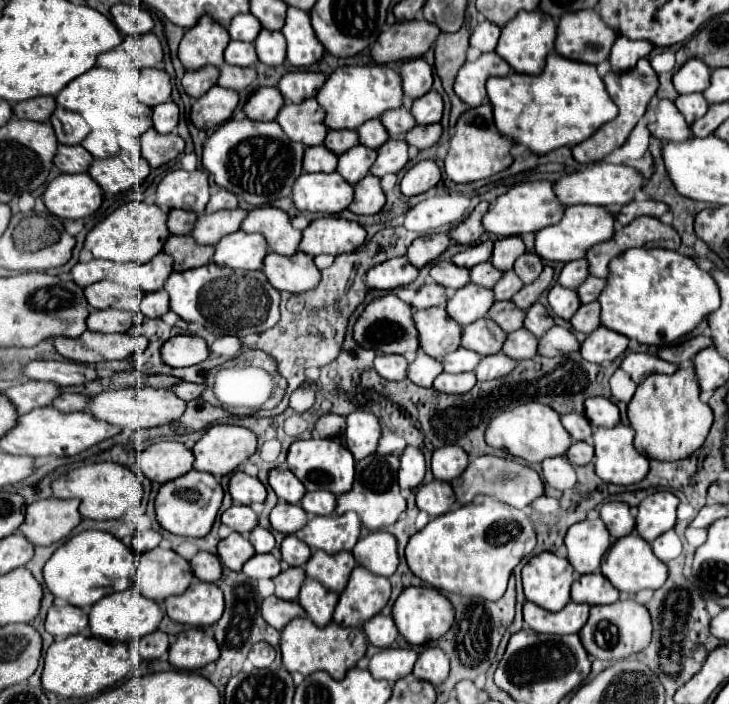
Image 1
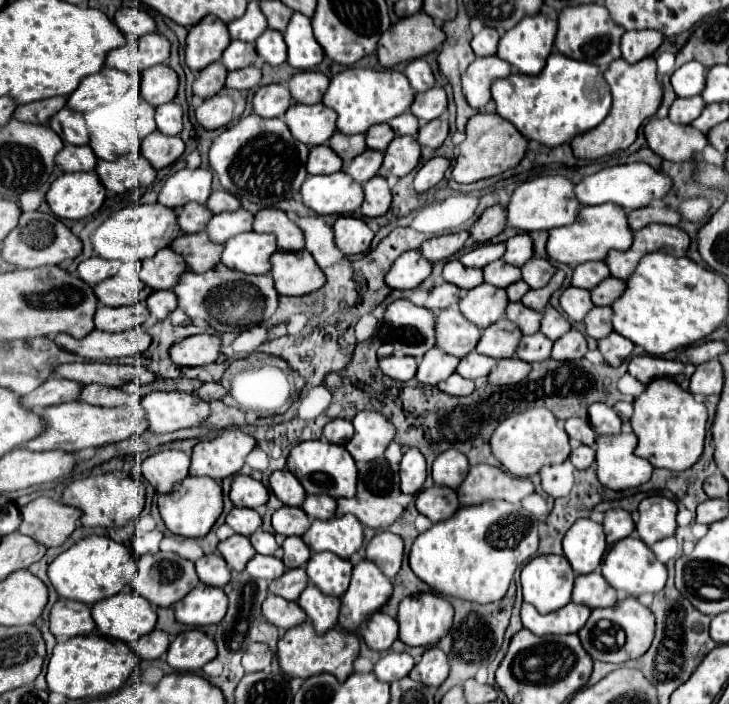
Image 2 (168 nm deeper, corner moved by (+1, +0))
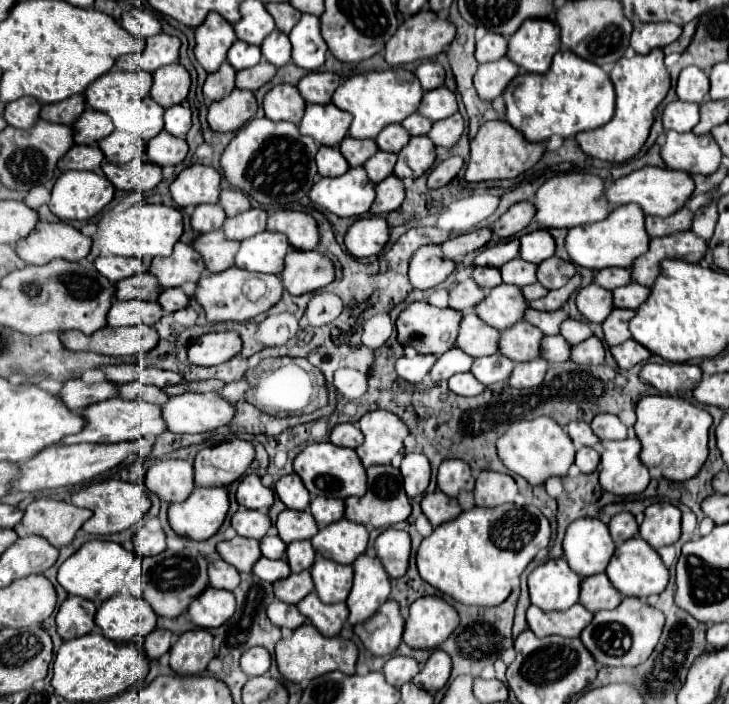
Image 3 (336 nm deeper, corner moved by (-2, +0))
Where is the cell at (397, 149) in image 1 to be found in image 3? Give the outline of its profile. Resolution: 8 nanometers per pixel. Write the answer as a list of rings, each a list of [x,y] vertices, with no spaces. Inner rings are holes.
[[[413,136],[397,154],[393,174],[397,178],[419,178],[435,162],[435,146],[427,136]]]

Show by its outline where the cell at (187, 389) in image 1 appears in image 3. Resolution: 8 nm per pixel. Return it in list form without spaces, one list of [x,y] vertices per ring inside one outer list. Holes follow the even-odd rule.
[[[245,380],[231,382],[231,384],[225,384],[225,386],[221,388],[219,396],[221,396],[221,398],[225,398],[229,404],[235,404],[235,402],[239,402],[239,400],[243,398],[243,394],[245,394],[245,390],[247,390],[247,388],[249,388],[249,384],[247,384]]]

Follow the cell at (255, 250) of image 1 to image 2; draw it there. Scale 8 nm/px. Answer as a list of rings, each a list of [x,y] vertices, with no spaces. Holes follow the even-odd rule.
[[[246,232],[230,238],[224,244],[222,264],[246,274],[270,272],[270,256],[278,250],[274,234]]]

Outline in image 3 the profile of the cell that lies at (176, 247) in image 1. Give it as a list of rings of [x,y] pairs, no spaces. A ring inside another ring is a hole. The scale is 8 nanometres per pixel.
[[[215,230],[215,232],[207,232],[207,234],[197,236],[191,242],[191,246],[203,256],[205,268],[209,272],[223,272],[233,266],[233,258],[237,254],[239,242],[227,240],[221,230]]]

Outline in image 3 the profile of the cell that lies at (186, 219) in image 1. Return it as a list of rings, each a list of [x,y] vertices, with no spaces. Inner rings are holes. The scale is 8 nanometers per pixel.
[[[199,204],[199,206],[195,206],[195,210],[191,214],[191,226],[199,234],[213,232],[223,226],[225,218],[227,216],[219,204]]]

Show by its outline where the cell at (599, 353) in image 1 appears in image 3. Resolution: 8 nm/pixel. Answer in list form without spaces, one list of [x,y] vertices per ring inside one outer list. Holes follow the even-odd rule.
[[[627,340],[623,344],[611,346],[609,350],[611,350],[613,358],[617,360],[619,368],[633,368],[635,364],[641,364],[651,356],[651,352],[645,346],[641,346],[639,342],[635,342],[635,340]]]

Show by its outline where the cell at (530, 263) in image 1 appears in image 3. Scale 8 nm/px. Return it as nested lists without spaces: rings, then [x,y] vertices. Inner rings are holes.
[[[547,258],[537,266],[537,282],[547,290],[555,290],[563,286],[575,274],[575,264],[565,262],[561,258]]]

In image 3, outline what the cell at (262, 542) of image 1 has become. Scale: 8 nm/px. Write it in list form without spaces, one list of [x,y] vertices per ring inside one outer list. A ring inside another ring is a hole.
[[[267,534],[261,540],[261,552],[265,558],[283,558],[285,556],[285,542],[279,536],[271,536]]]

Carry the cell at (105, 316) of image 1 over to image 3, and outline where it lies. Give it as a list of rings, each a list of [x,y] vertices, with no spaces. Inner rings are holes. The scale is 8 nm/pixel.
[[[115,300],[109,316],[107,316],[107,326],[119,328],[119,326],[135,326],[135,324],[145,324],[153,326],[161,316],[163,308],[157,302],[145,302],[145,300]]]

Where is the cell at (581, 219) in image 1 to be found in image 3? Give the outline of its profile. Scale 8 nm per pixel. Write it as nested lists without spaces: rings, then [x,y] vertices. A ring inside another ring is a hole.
[[[623,204],[613,208],[607,214],[607,218],[601,222],[569,228],[565,238],[565,250],[571,262],[589,270],[601,270],[607,266],[619,266],[619,268],[631,266],[631,262],[639,254],[643,254],[643,250],[647,250],[647,242],[649,242],[649,236],[643,226],[643,216],[645,214],[643,210],[639,210],[639,206]]]

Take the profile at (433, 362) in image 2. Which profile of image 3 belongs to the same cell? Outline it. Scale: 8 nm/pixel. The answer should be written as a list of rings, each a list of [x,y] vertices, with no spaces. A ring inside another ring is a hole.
[[[451,348],[445,354],[441,354],[435,362],[435,366],[429,370],[429,378],[433,382],[441,382],[441,380],[449,380],[453,374],[459,372],[469,372],[473,358],[463,354],[463,350],[459,348]]]

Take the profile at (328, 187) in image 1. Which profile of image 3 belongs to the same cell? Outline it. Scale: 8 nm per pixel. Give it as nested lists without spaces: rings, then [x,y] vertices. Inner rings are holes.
[[[355,166],[349,168],[343,176],[321,178],[315,182],[309,198],[341,218],[357,218],[371,208],[375,190],[363,166]]]

